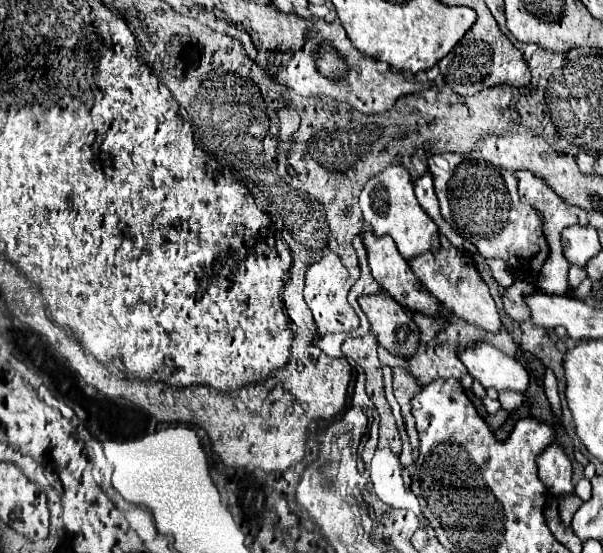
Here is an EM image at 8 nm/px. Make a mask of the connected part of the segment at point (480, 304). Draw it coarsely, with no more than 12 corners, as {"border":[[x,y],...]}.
{"border":[[441,236],[437,256],[409,260],[419,282],[455,316],[503,330],[469,254]]}

